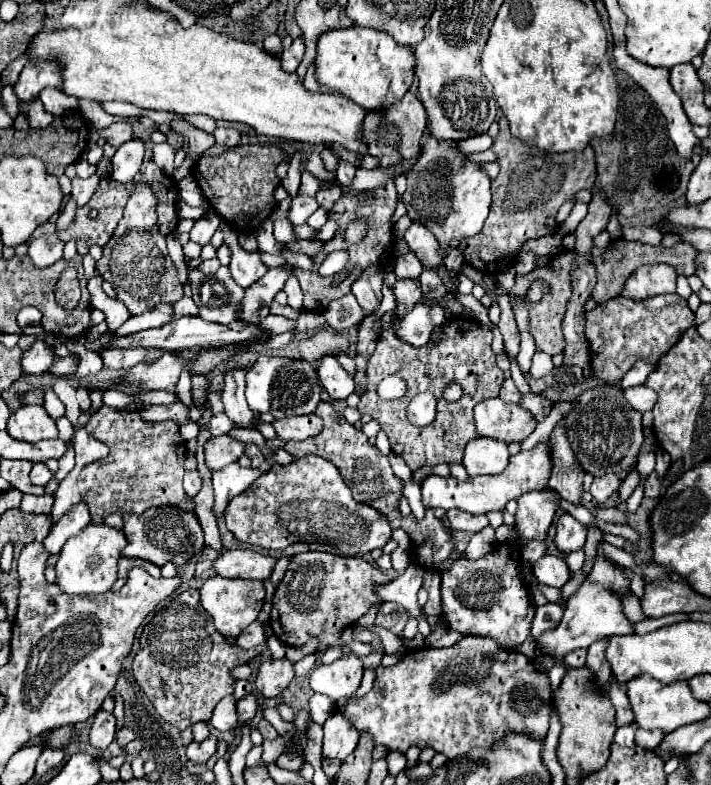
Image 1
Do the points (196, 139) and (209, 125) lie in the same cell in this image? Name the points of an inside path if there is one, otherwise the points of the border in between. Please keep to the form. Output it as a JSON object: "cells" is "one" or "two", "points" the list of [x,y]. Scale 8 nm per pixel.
{"cells":"two","points":[[182,117],[184,120],[187,120],[189,123],[192,123],[197,129],[201,129],[201,131],[205,131],[205,133],[213,134]]}

